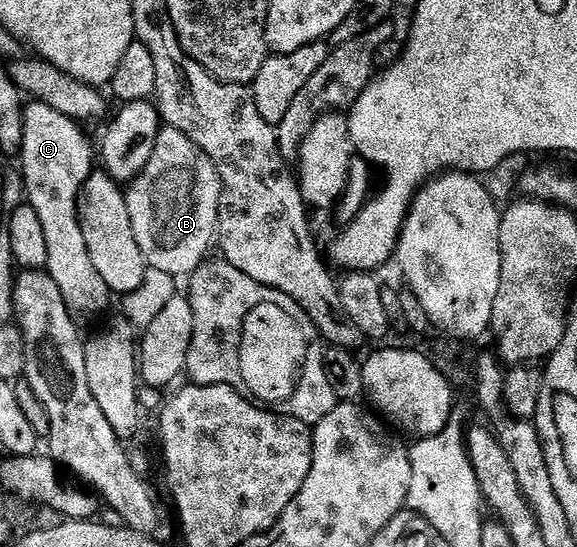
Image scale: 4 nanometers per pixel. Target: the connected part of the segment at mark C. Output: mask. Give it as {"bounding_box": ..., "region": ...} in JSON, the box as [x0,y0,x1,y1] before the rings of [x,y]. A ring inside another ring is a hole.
{"bounding_box":[18,102,114,324],"region":[[[29,102],[24,115],[25,137],[18,161],[27,202],[34,213],[38,213],[46,232],[46,270],[54,277],[58,289],[62,289],[62,301],[66,301],[66,309],[77,324],[92,323],[114,300],[114,293],[106,281],[102,281],[98,269],[94,269],[94,261],[90,261],[90,249],[86,249],[86,237],[82,237],[78,213],[80,190],[94,170],[92,143],[84,136],[85,128],[81,124],[66,117],[66,113],[58,113],[58,109],[50,109],[50,105]]]}

